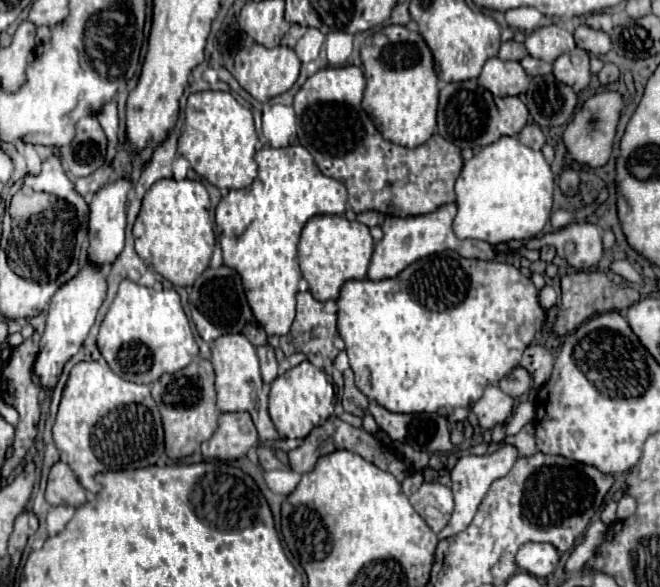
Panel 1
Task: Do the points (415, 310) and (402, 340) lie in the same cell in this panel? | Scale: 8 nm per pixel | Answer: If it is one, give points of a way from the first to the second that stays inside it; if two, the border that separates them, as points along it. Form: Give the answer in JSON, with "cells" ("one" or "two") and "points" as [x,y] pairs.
{"cells":"one","points":[[403,327],[395,341],[405,343]]}

